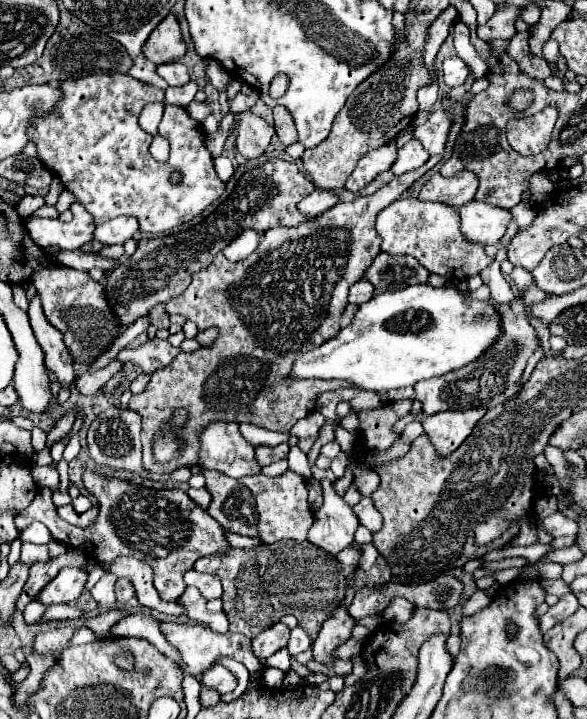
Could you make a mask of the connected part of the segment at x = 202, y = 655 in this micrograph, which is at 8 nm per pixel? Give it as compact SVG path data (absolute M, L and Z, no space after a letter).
M160 623L160 631L168 639L168 643L180 653L182 663L178 663L178 667L186 675L198 675L202 669L212 667L212 663L218 655L228 655L228 657L244 663L246 669L250 671L250 675L258 675L264 671L264 665L250 653L250 639L240 633L220 635L204 625L178 625L178 623Z

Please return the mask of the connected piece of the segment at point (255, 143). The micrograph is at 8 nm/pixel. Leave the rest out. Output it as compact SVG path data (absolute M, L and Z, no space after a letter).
M244 111L238 115L238 125L240 125L238 139L236 139L238 153L248 161L260 157L266 151L272 135L274 135L272 127L250 111Z

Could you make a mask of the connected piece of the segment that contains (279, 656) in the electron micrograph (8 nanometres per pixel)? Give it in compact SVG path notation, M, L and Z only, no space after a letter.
M280 649L278 653L274 653L274 657L266 659L266 665L268 667L276 667L280 671L288 671L290 669L290 655L288 655L288 651Z

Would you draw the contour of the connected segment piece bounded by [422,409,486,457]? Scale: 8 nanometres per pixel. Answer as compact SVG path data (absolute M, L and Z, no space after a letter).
M470 409L470 411L444 411L438 415L426 415L422 419L424 431L434 445L436 453L446 457L454 453L468 433L474 429L476 421L484 415L484 409Z

